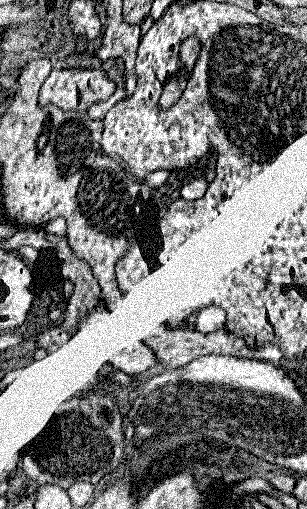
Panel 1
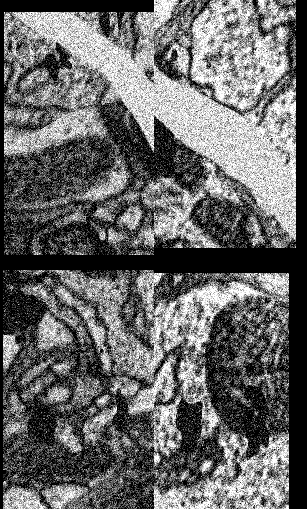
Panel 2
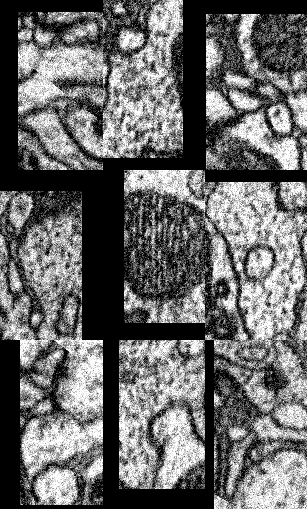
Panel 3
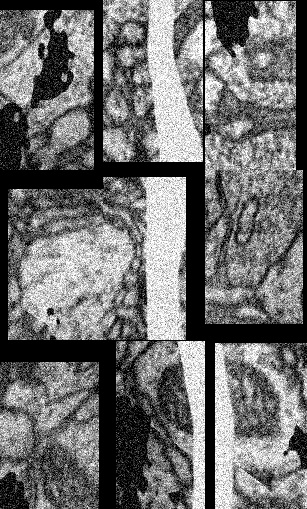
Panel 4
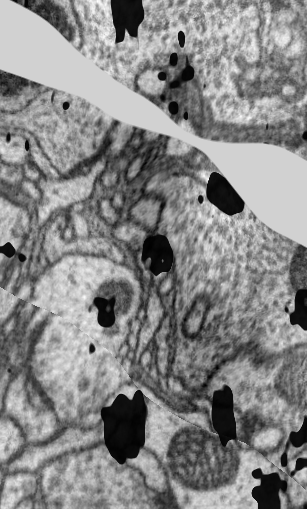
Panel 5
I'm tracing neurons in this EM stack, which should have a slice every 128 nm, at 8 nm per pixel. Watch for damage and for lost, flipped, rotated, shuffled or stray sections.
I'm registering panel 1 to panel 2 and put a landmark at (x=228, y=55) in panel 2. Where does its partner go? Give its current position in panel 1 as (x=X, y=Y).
(x=80, y=56)

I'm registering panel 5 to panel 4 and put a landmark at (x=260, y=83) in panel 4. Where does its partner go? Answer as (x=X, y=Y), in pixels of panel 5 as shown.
(x=247, y=104)

